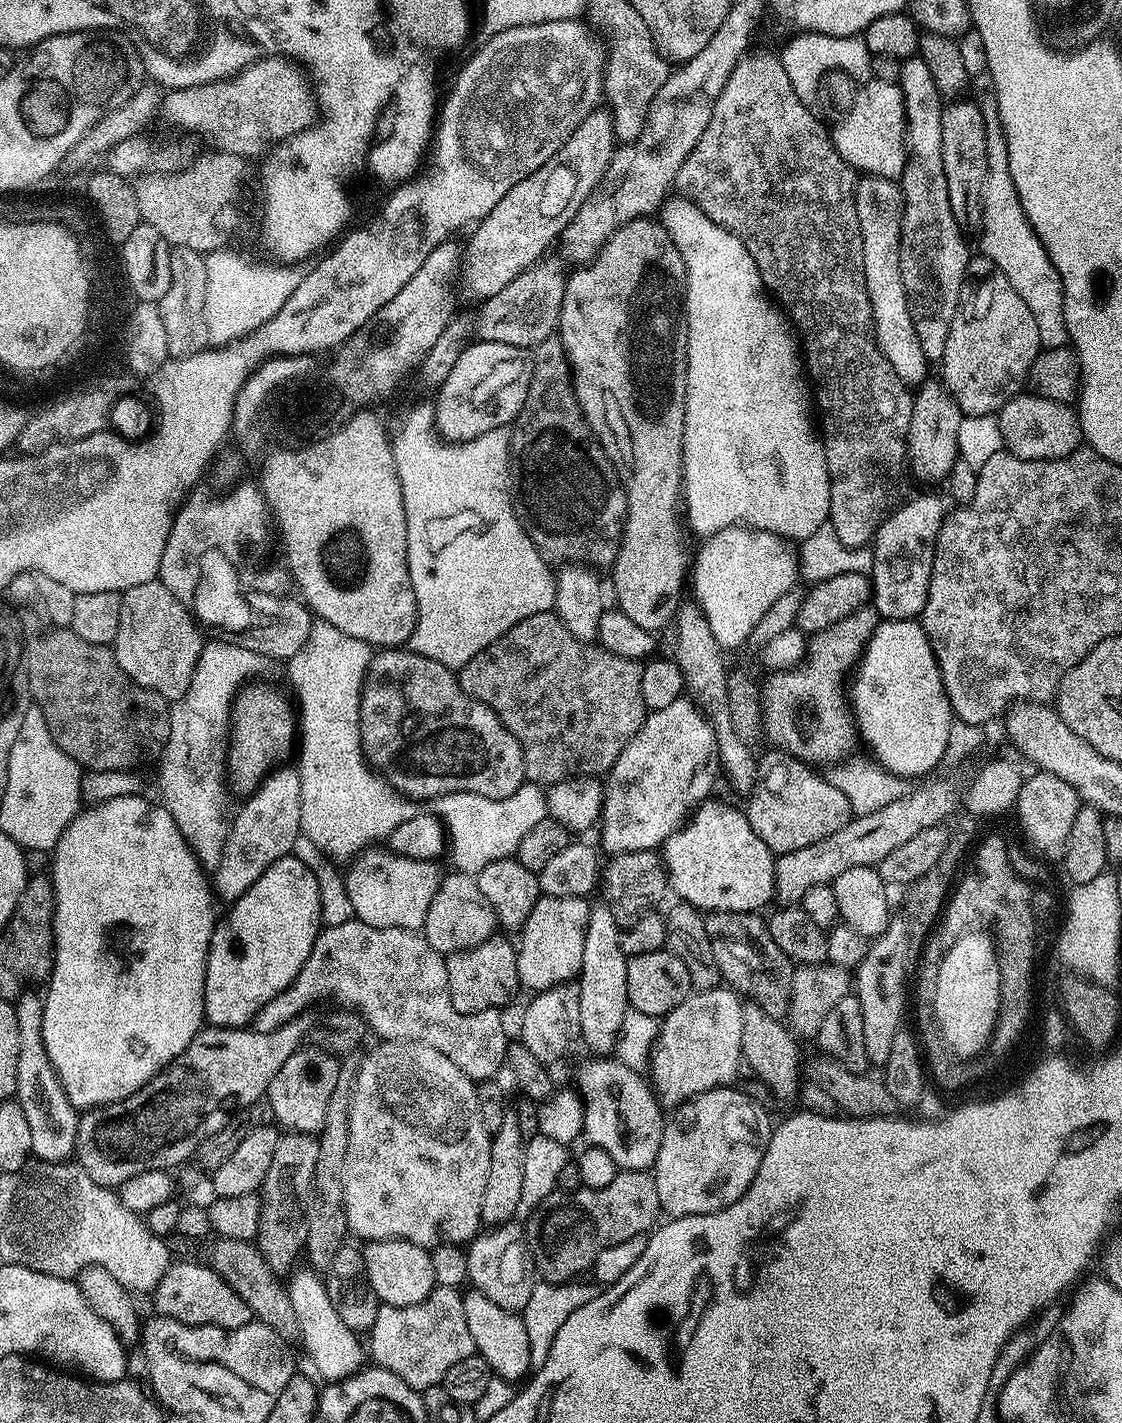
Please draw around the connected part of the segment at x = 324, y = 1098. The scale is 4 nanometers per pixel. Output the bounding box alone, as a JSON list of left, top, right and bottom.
[266,1046,341,1133]

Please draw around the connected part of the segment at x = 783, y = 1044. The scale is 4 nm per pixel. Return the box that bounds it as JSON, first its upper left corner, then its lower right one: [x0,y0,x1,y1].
[740,1004,802,1100]

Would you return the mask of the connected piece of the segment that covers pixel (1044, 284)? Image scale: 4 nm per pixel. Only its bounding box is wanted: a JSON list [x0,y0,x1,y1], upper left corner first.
[978,99,1069,348]

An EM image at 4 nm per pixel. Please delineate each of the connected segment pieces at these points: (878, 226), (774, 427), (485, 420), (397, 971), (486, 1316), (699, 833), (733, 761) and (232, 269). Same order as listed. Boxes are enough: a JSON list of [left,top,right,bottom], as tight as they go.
[[856,175,930,386],[658,198,830,542],[434,339,532,442],[254,918,510,1081],[463,1290,533,1382],[662,798,776,913],[674,602,758,793],[205,248,301,347]]

